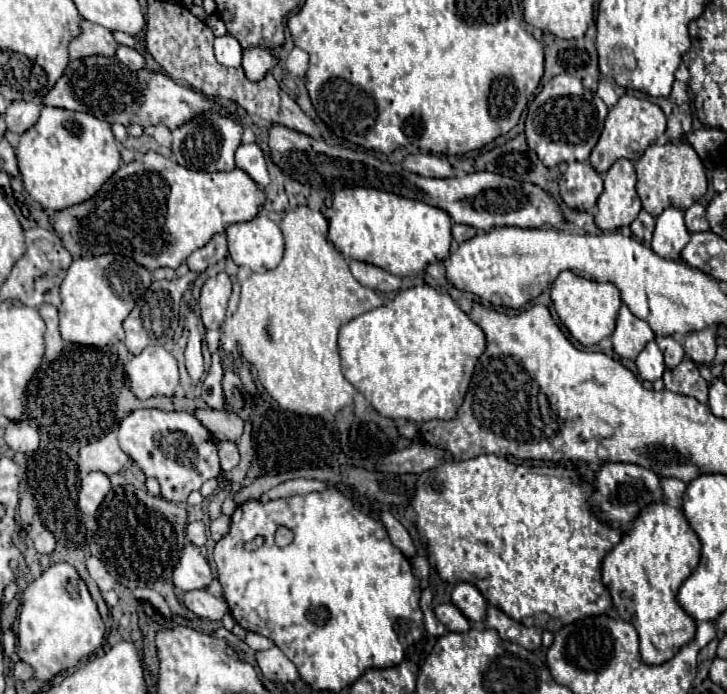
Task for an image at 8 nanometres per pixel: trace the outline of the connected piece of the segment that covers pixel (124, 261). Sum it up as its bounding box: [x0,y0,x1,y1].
[59,255,151,347]

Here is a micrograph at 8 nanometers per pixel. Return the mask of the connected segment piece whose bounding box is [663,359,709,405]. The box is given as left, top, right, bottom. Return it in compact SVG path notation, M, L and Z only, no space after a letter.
M691 359L681 361L681 365L675 369L667 369L663 375L663 381L665 381L665 389L669 389L673 393L695 397L699 403L707 405L709 385L699 375L699 369Z

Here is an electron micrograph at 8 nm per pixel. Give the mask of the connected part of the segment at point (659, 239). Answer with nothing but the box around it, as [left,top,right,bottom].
[651,207,689,259]

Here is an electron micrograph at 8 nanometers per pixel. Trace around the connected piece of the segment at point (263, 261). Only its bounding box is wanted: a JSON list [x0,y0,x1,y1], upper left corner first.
[225,211,281,273]

